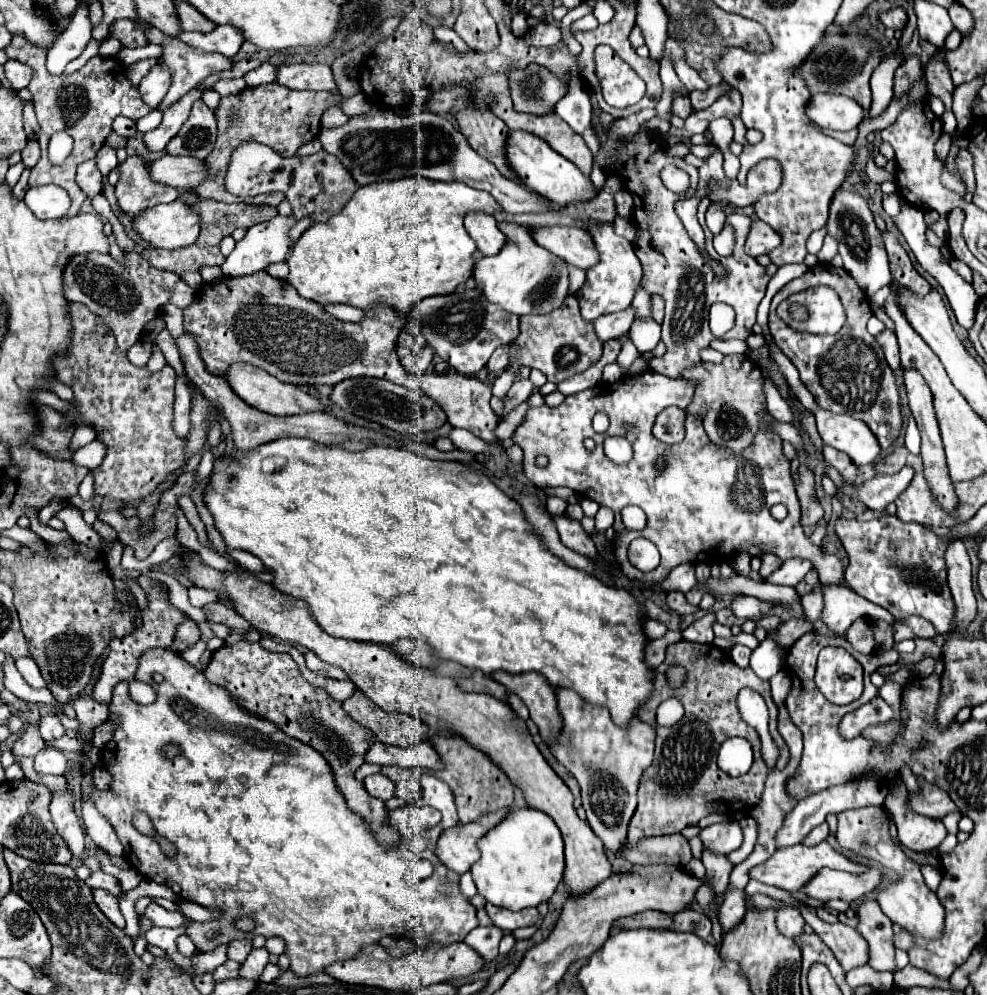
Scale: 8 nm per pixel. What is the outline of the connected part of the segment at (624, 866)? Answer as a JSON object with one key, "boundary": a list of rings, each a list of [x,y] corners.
{"boundary":[[[626,846],[618,852],[618,858],[612,862],[612,872],[616,872],[616,874],[620,874],[620,872],[626,874],[626,870],[634,870],[634,864],[630,864],[628,860],[622,858],[622,852],[624,852],[624,850],[626,850]]]}

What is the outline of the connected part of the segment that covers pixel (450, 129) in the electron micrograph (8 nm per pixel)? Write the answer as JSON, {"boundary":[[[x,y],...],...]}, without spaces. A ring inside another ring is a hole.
{"boundary":[[[374,106],[366,116],[350,118],[342,128],[322,128],[318,134],[322,148],[334,154],[346,170],[354,176],[358,186],[380,180],[396,180],[406,176],[424,176],[430,180],[460,180],[476,190],[490,192],[496,202],[510,214],[550,212],[550,204],[534,192],[520,188],[506,180],[492,162],[474,154],[466,136],[454,130],[454,122],[438,114],[410,114],[398,116],[390,108]]]}

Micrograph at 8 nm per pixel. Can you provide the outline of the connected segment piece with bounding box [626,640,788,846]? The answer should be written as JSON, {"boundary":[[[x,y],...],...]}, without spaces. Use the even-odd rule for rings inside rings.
{"boundary":[[[680,640],[666,648],[666,660],[656,668],[654,694],[638,710],[638,718],[656,728],[656,752],[652,764],[644,770],[640,788],[638,788],[638,806],[628,826],[626,846],[636,844],[648,836],[662,836],[680,832],[686,826],[696,826],[702,816],[708,814],[734,814],[738,810],[748,810],[754,806],[764,790],[766,776],[770,768],[762,760],[762,744],[758,732],[748,726],[736,706],[736,696],[740,688],[752,688],[762,694],[764,702],[770,708],[770,736],[780,748],[780,766],[788,762],[788,746],[776,730],[778,708],[772,702],[768,682],[762,682],[750,668],[740,668],[730,662],[730,656],[714,644],[696,644]],[[672,666],[682,666],[686,670],[686,680],[680,688],[672,688],[668,682],[668,670]],[[662,698],[678,698],[684,706],[684,718],[676,726],[664,728],[656,724],[656,708]],[[732,736],[742,736],[752,744],[754,762],[752,768],[738,778],[726,776],[714,762],[720,744]]]}

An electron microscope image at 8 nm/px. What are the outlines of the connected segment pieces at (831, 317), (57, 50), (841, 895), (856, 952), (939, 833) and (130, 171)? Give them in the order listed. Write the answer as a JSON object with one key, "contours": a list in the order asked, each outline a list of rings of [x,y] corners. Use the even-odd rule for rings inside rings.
{"contours":[[[[812,286],[810,290],[792,294],[790,298],[782,300],[776,308],[778,318],[782,318],[792,330],[796,332],[810,332],[810,334],[836,334],[844,326],[844,308],[840,298],[828,286]],[[792,302],[800,302],[808,306],[810,320],[796,322],[788,316],[788,306]]],[[[82,4],[76,10],[68,30],[50,48],[48,62],[46,62],[48,72],[62,74],[66,64],[84,52],[90,38],[92,38],[92,24],[90,24],[90,14],[88,14],[88,4]]],[[[824,868],[812,880],[804,884],[804,892],[816,900],[830,902],[830,900],[844,900],[844,902],[858,902],[866,894],[874,892],[882,884],[884,874],[880,870],[866,870],[860,876],[850,872],[838,872]]],[[[798,902],[800,904],[800,912],[806,920],[806,924],[822,938],[822,942],[834,952],[834,956],[838,958],[840,966],[848,972],[856,966],[862,966],[868,962],[868,944],[866,940],[862,938],[862,934],[858,934],[856,928],[852,926],[846,926],[842,922],[838,924],[828,924],[828,922],[822,922],[818,916],[816,916],[816,910],[806,906],[804,902]]],[[[903,783],[888,790],[884,808],[894,818],[900,844],[906,846],[908,850],[928,852],[928,850],[936,848],[948,834],[942,820],[914,814],[914,810],[910,810],[908,792]]],[[[128,158],[120,166],[120,182],[116,186],[116,198],[120,208],[130,214],[142,214],[162,202],[172,202],[180,196],[176,188],[162,186],[150,180],[148,162],[142,158]]]]}

